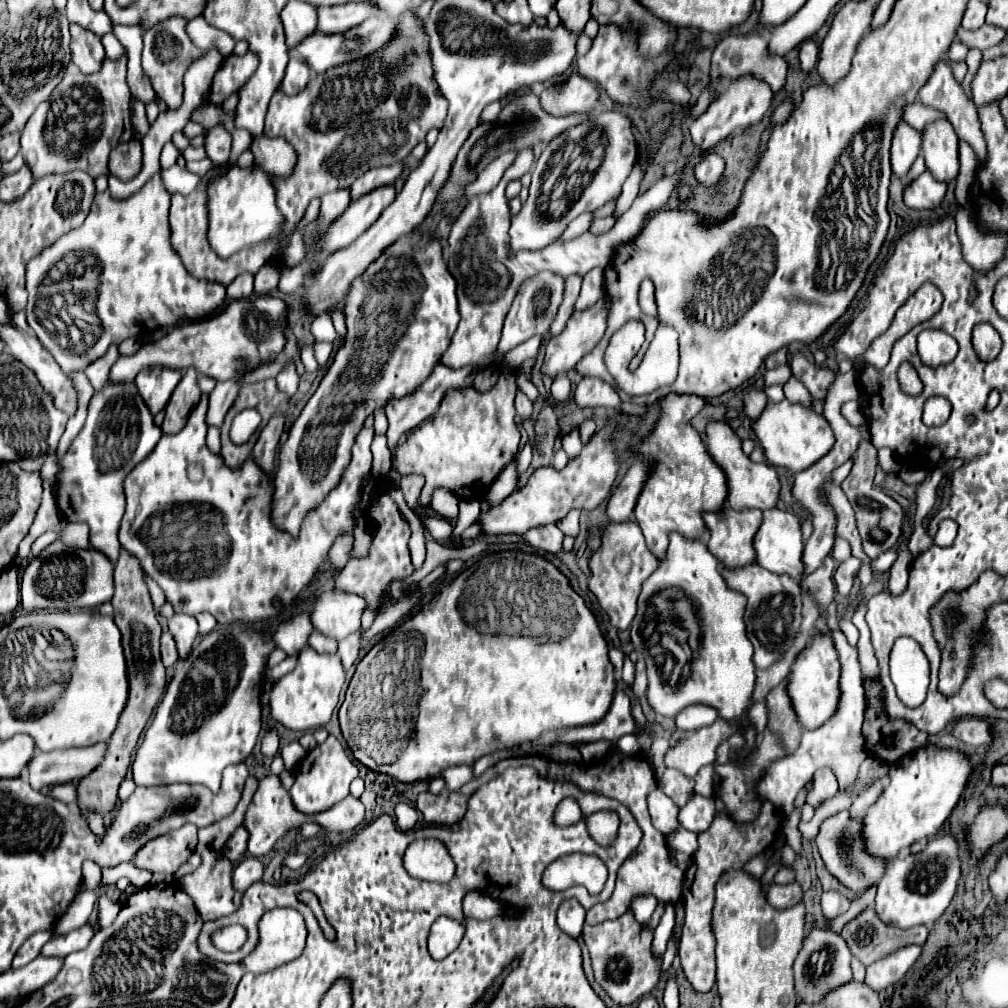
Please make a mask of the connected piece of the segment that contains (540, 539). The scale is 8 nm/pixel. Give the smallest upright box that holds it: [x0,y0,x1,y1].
[525,525,563,553]

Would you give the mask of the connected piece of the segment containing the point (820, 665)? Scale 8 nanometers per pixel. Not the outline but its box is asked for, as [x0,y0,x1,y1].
[787,633,839,729]

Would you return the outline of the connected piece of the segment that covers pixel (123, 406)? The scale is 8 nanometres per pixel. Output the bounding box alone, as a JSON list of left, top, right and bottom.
[55,383,163,563]

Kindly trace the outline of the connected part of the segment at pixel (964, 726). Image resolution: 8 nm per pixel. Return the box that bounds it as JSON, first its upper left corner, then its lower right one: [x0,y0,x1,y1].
[953,717,993,747]

